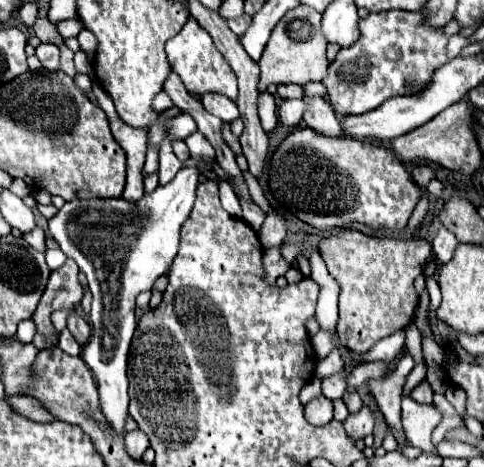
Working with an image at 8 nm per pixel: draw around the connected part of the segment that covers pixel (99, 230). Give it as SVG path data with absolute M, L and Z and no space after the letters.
M195 131L187 137L185 143L191 151L191 161L187 167L183 167L167 185L161 185L151 195L141 197L141 201L131 203L123 197L89 201L73 199L65 203L53 219L49 219L49 231L53 239L59 243L61 251L87 275L89 289L93 293L93 335L91 341L83 347L81 357L95 373L101 409L119 435L125 435L129 405L127 359L137 327L135 297L141 291L149 291L155 279L159 279L169 269L179 249L179 229L193 209L195 189L201 175L197 165L215 161L215 149L203 133Z

